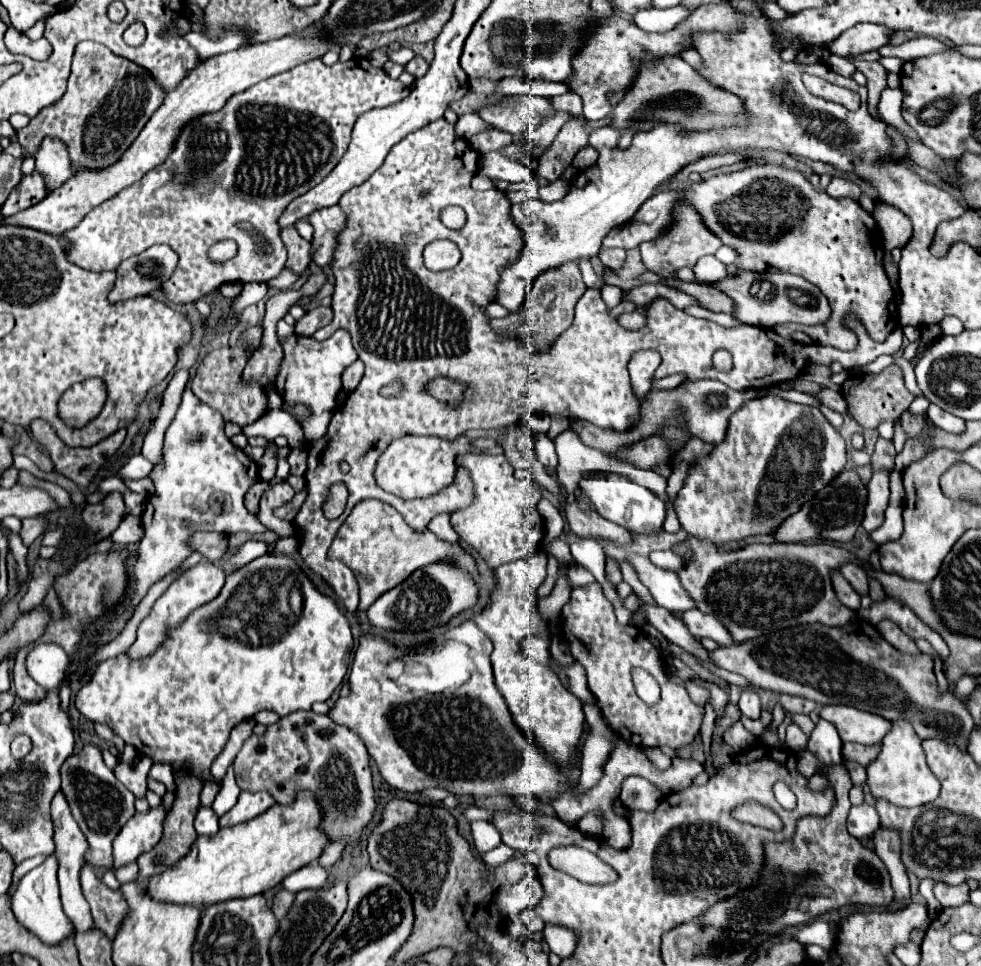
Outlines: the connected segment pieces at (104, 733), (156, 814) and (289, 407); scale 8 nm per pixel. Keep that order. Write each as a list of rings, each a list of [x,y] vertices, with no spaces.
[[[96,722],[96,724],[94,724],[94,728],[96,728],[96,732],[98,732],[98,736],[100,736],[100,738],[110,740],[110,742],[113,742],[116,745],[117,750],[120,750],[117,755],[117,758],[120,761],[123,752],[122,747],[124,746],[124,740],[122,740],[122,738],[120,738],[120,736],[110,728],[110,726],[106,726],[106,724]]]
[[[164,804],[150,808],[148,812],[136,812],[122,828],[114,840],[114,868],[120,868],[128,862],[134,862],[142,852],[154,848],[162,836],[162,824],[168,810]]]
[[[282,402],[280,410],[284,410],[286,414],[290,414],[298,424],[302,424],[304,420],[310,418],[310,410],[304,404],[286,404],[286,402]]]

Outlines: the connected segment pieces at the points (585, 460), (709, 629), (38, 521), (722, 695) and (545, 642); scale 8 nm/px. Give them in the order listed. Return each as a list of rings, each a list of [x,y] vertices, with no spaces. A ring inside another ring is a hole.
[[[564,430],[558,438],[556,438],[556,454],[558,454],[558,470],[556,470],[556,476],[558,476],[558,482],[566,488],[568,494],[574,494],[574,486],[576,486],[576,480],[580,478],[580,472],[588,472],[588,470],[600,470],[600,472],[614,472],[614,474],[624,474],[626,478],[630,478],[632,482],[638,482],[646,488],[650,488],[654,494],[658,494],[660,498],[668,500],[666,496],[666,478],[664,476],[658,476],[656,472],[650,472],[650,470],[640,470],[636,466],[632,466],[630,462],[624,462],[624,460],[614,460],[612,456],[606,456],[604,452],[600,450],[594,450],[594,448],[588,448],[586,444],[582,444],[582,440],[578,438],[578,434],[574,430]]]
[[[686,610],[686,612],[674,612],[674,616],[680,616],[680,620],[684,622],[684,626],[690,630],[692,636],[698,638],[712,638],[716,640],[720,646],[728,646],[732,644],[732,636],[728,636],[726,628],[722,628],[722,624],[708,614],[702,614],[700,610]]]
[[[24,518],[22,520],[22,532],[20,532],[20,538],[26,546],[30,546],[40,534],[44,534],[48,528],[48,520],[46,518]]]
[[[695,678],[693,682],[710,691],[710,704],[712,704],[712,708],[716,712],[716,722],[718,722],[724,716],[724,710],[726,710],[726,704],[728,704],[728,694],[722,688],[718,688],[717,685],[704,679]]]
[[[526,636],[522,640],[522,650],[528,658],[534,658],[538,664],[548,664],[550,638],[548,636]]]

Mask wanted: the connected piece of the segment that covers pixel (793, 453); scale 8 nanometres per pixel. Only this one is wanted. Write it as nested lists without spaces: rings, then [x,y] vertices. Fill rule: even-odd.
[[[772,394],[764,396],[764,400],[752,400],[752,404],[744,404],[740,412],[732,414],[726,440],[718,444],[708,458],[702,458],[698,466],[690,468],[686,484],[674,500],[680,526],[690,536],[712,540],[716,546],[752,534],[770,534],[780,520],[798,512],[804,502],[812,500],[818,490],[828,486],[828,482],[844,470],[844,464],[844,438],[818,408],[792,404]]]

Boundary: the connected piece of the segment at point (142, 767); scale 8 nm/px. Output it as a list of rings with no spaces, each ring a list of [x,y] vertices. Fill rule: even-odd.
[[[138,754],[132,762],[120,762],[114,770],[116,778],[122,780],[122,784],[136,796],[136,798],[142,798],[146,794],[146,778],[148,778],[148,772],[152,768],[152,758],[144,756],[144,754]]]

